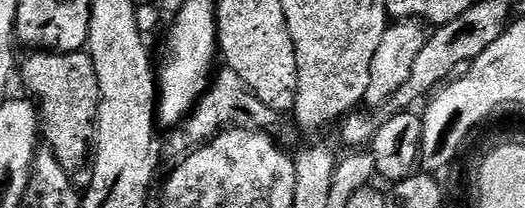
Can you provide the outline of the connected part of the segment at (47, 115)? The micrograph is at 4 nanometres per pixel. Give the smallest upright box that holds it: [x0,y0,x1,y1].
[21,51,99,191]

